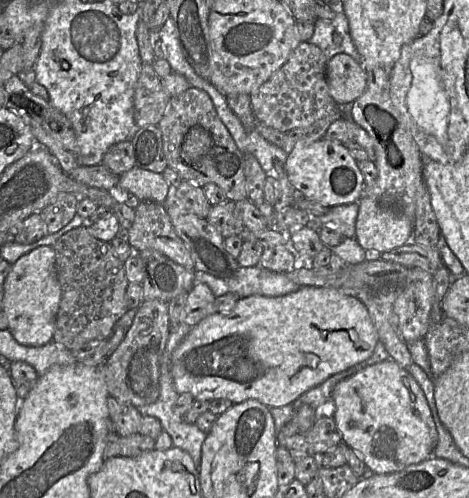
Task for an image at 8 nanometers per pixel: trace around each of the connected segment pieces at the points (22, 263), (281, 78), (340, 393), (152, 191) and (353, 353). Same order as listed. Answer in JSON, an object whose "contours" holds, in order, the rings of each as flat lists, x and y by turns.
{"contours":[[[39,246,12,264,4,282,2,310,8,319,8,329,19,344,38,347,53,341,61,296,62,290,56,274,53,246]],[[308,41,300,42,287,62,249,95,258,123,286,133,308,127,340,108,329,94,326,78,328,61,318,46]],[[392,359,365,367,338,382,333,389,331,401,332,416,342,441,355,450,375,474,399,472,432,456,438,442,438,433,425,394,408,368,402,368]],[[136,166,120,176,117,188,137,196,140,201,160,204,165,202,170,190,163,175]],[[303,286,279,297,239,298,229,313,204,318,174,350,171,373,179,395,190,393,195,400,227,399,233,404,253,399,268,408,277,408,293,403,332,375,366,361,379,341,369,312,360,300,333,287]]]}

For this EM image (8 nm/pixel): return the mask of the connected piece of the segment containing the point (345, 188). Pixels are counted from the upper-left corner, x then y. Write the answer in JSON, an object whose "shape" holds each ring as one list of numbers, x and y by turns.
{"shape":[[322,138,310,144,295,146,288,154,284,168,297,191,305,198,329,208,357,203,364,192,363,173,348,149,339,141]]}

